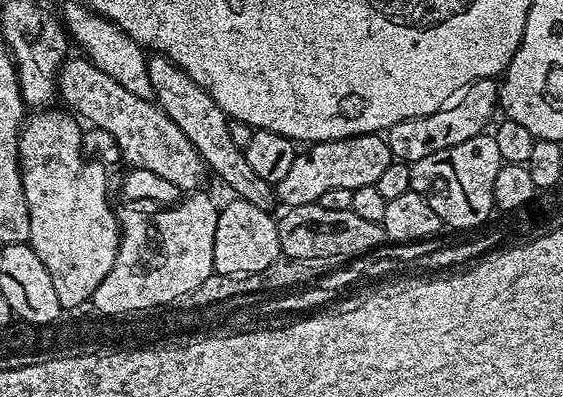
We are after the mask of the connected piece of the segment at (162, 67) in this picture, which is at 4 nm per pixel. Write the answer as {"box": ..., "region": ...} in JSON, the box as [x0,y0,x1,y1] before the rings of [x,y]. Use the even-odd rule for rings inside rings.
{"box":[147,53,277,211],"region":[[[152,53],[148,57],[147,72],[149,74],[149,84],[151,85],[154,101],[157,103],[159,109],[167,113],[169,120],[173,120],[173,124],[177,124],[177,128],[181,128],[181,132],[185,132],[189,144],[193,144],[193,148],[199,153],[199,157],[203,159],[204,167],[208,171],[212,170],[232,190],[230,193],[234,197],[245,200],[262,210],[270,211],[272,209],[271,205],[276,205],[277,202],[272,183],[261,180],[261,176],[257,176],[257,172],[253,172],[253,168],[249,168],[245,156],[238,149],[227,150],[227,138],[230,136],[227,126],[229,119],[223,113],[223,109],[211,99],[210,94],[206,90],[202,90],[179,66],[170,62],[163,54]]]}

